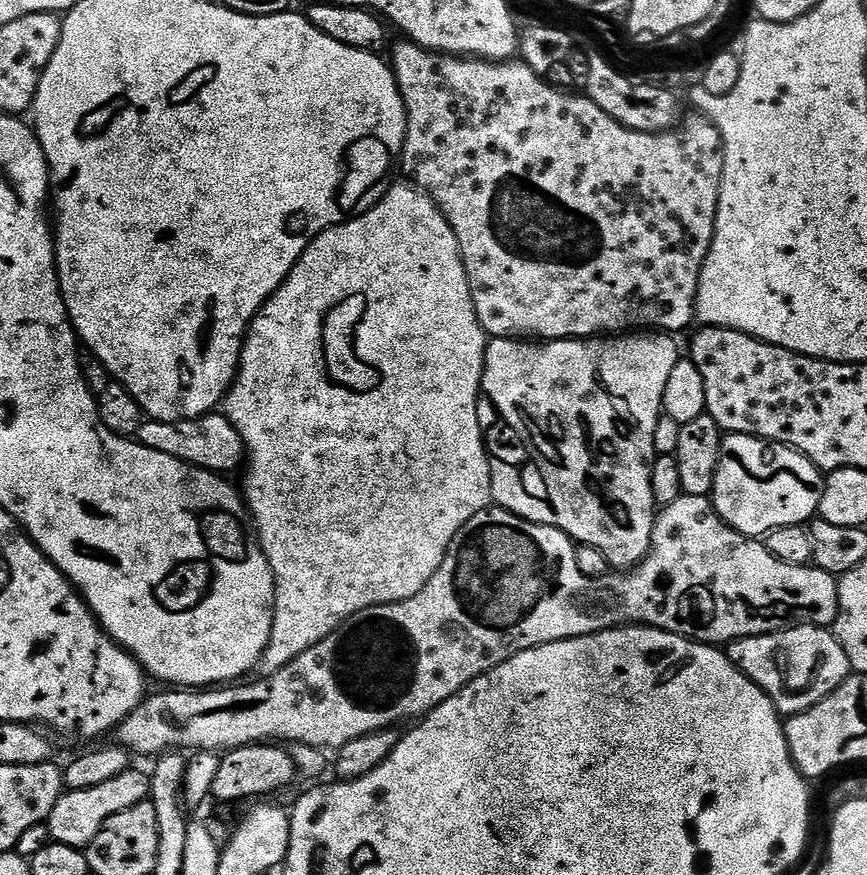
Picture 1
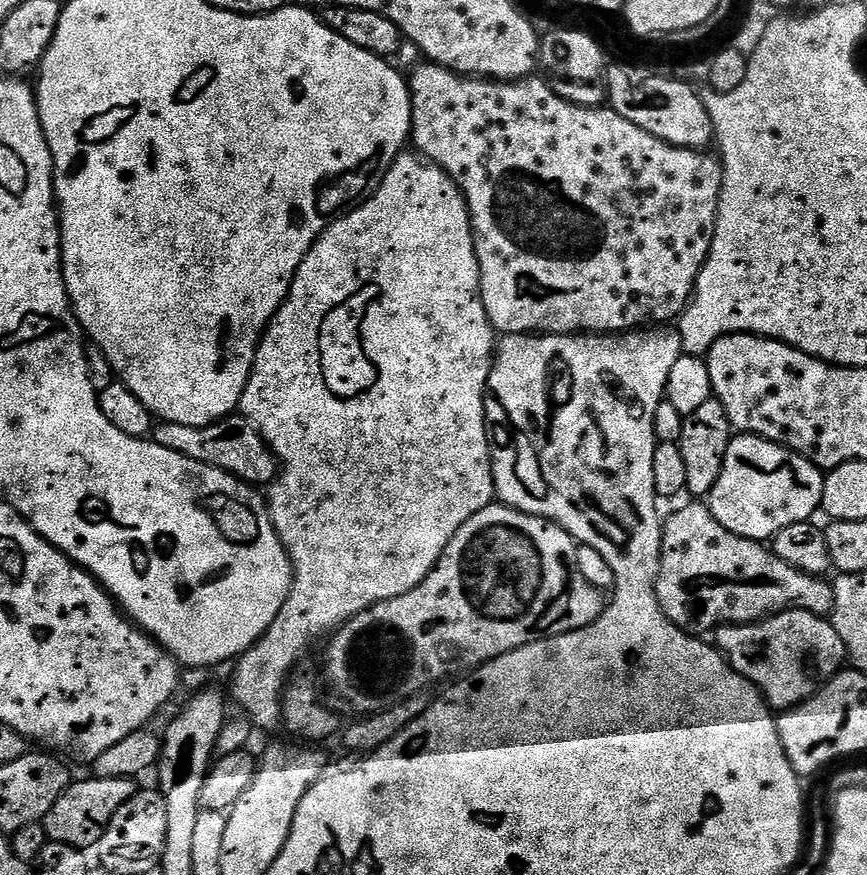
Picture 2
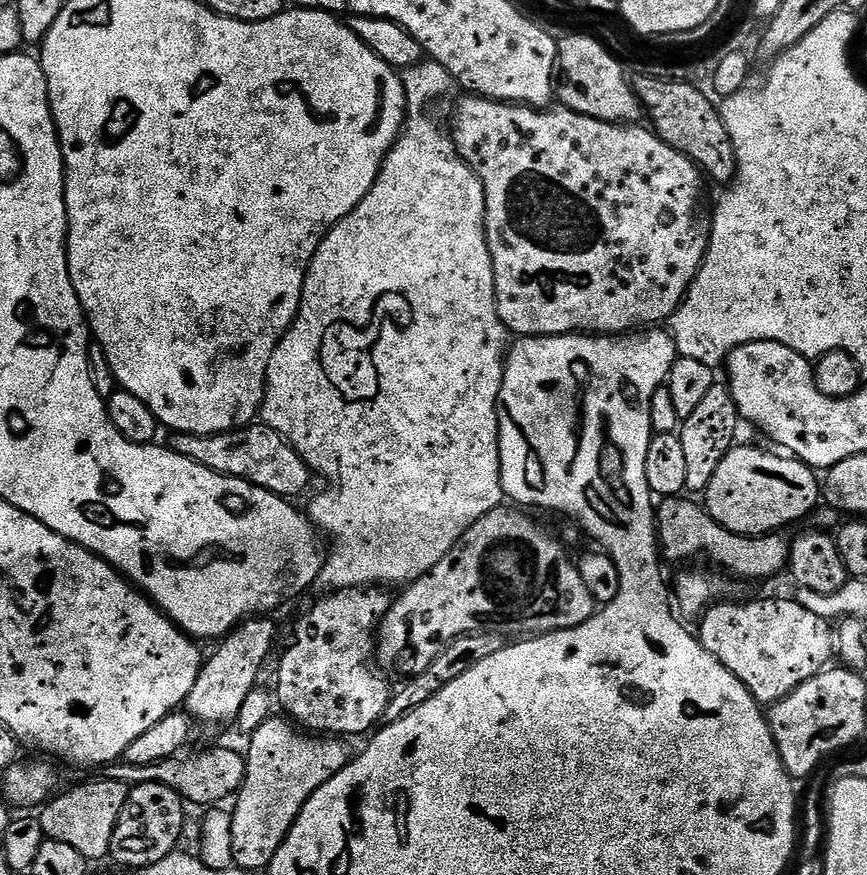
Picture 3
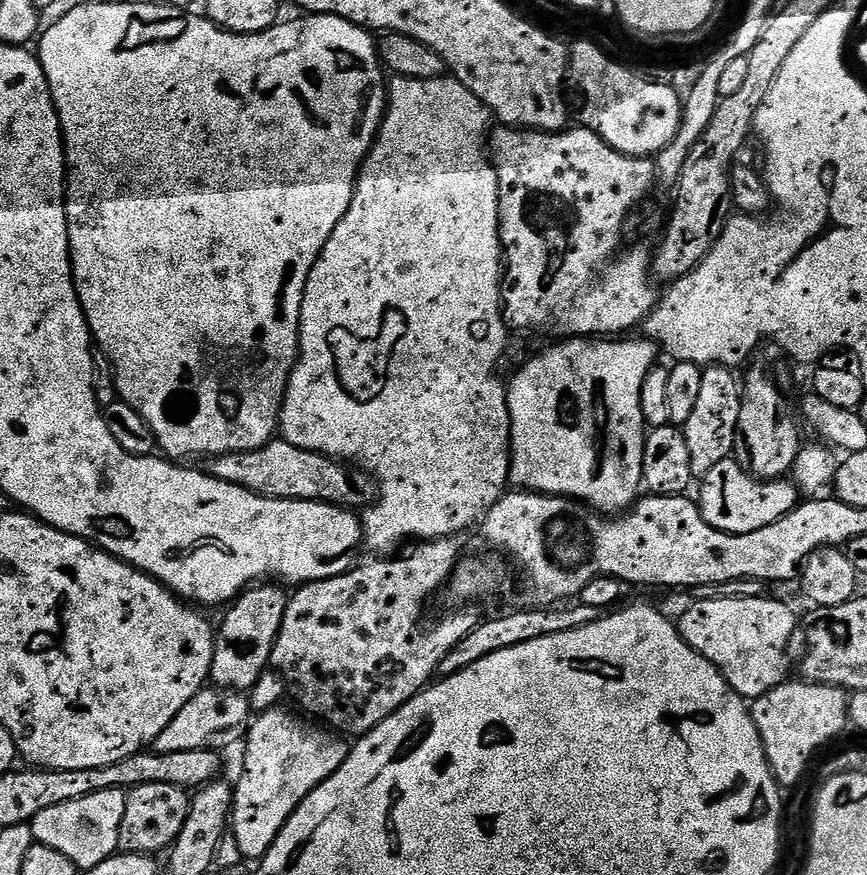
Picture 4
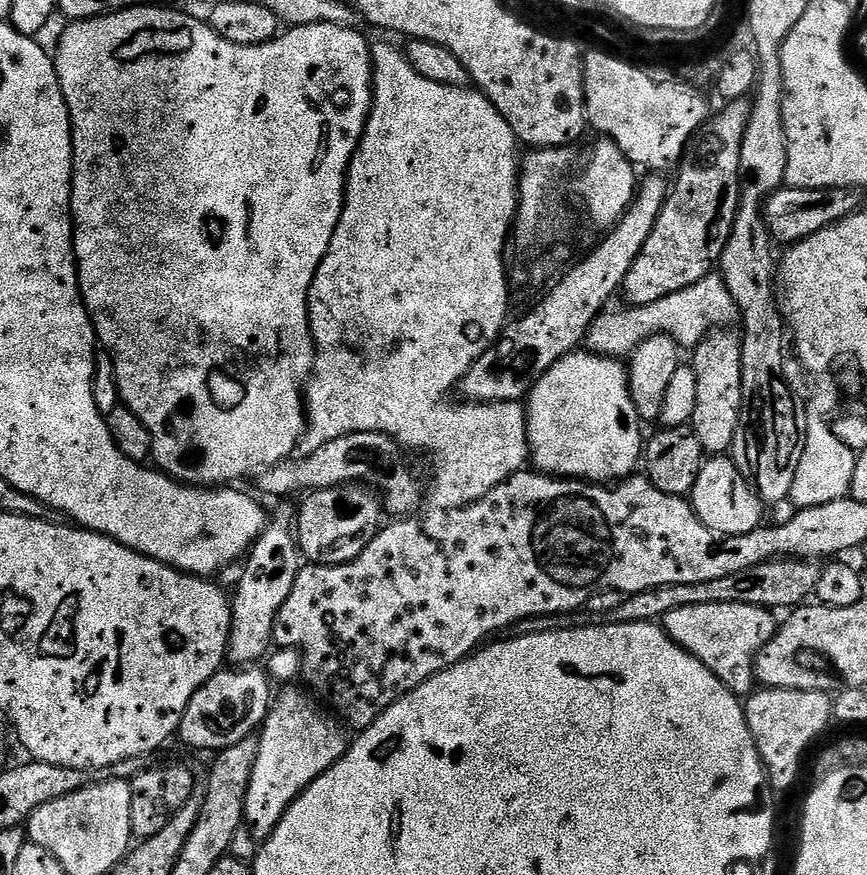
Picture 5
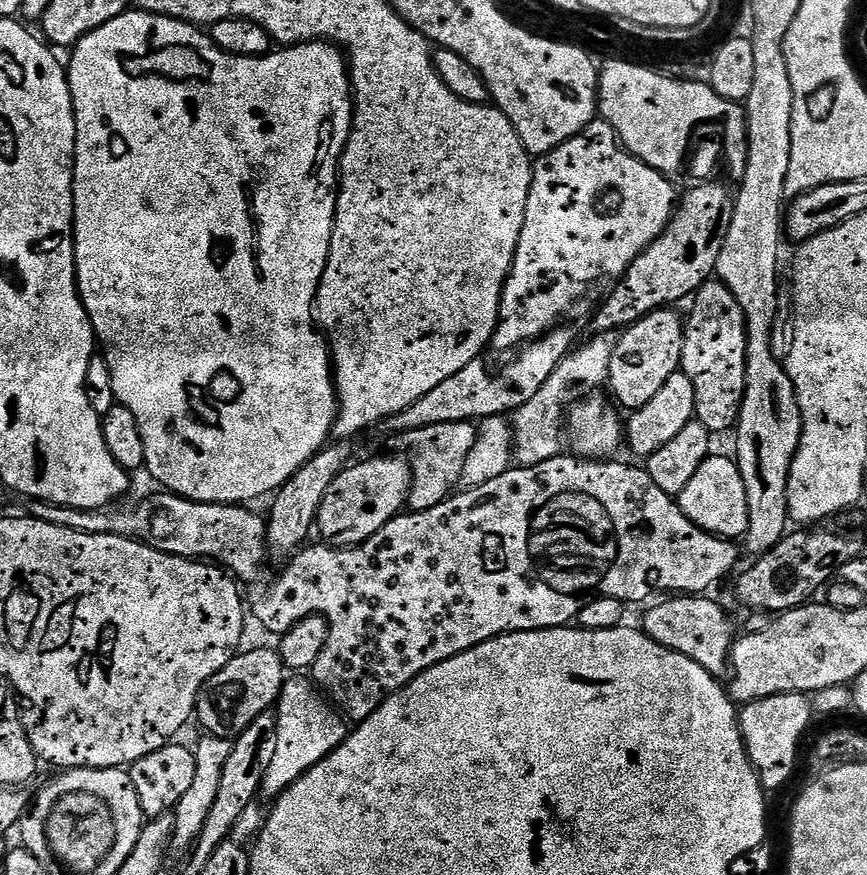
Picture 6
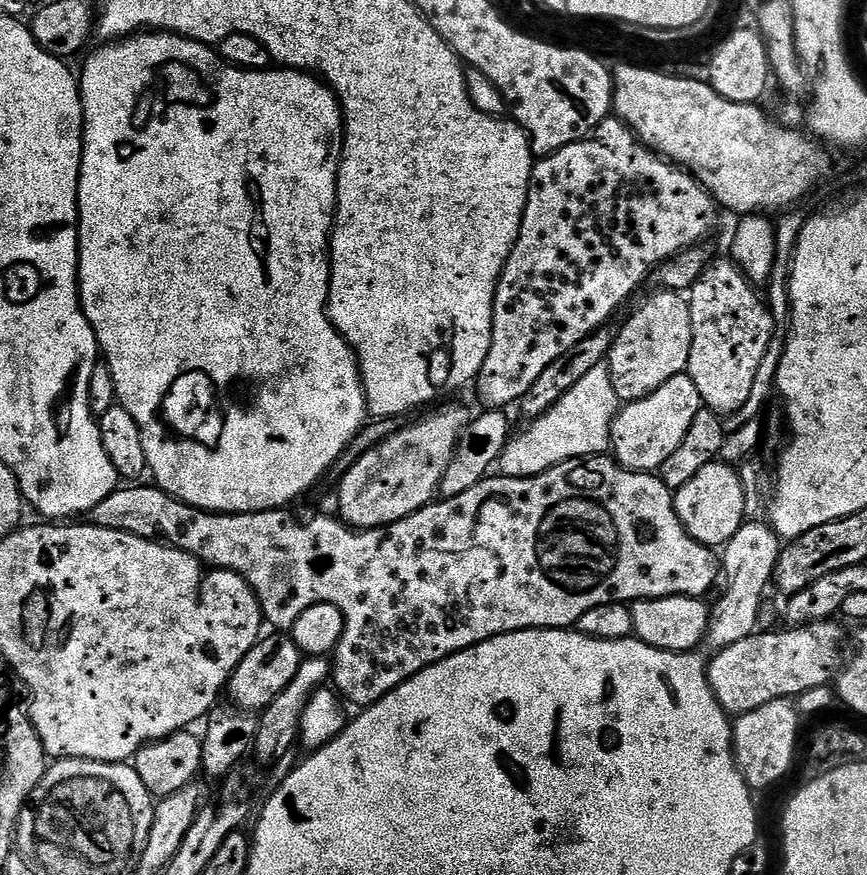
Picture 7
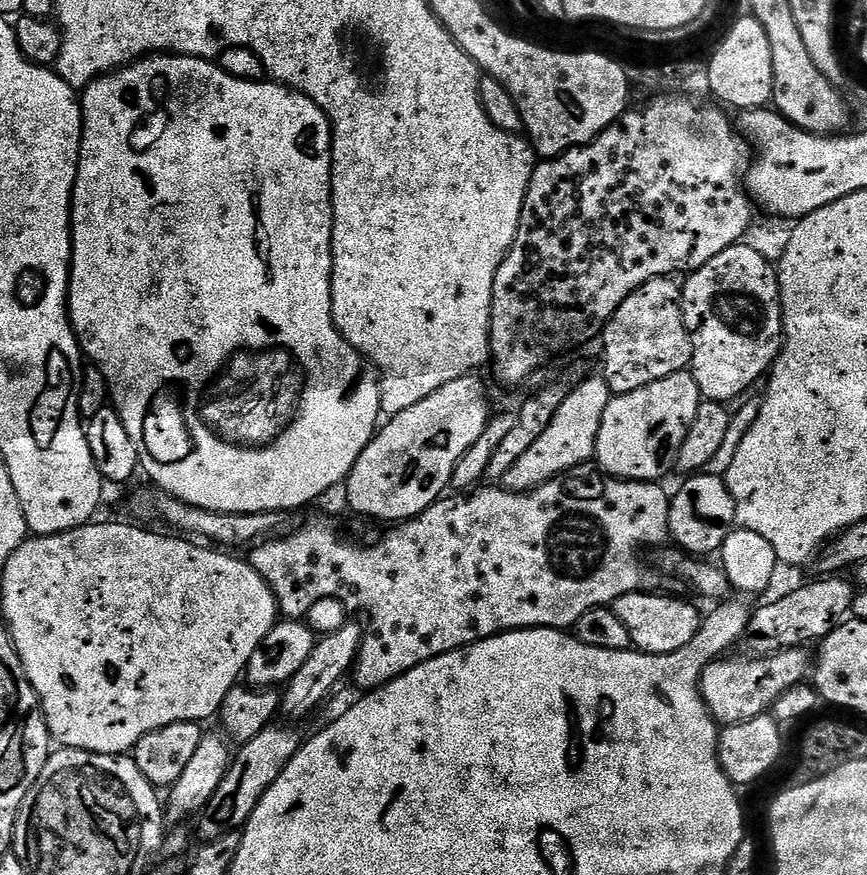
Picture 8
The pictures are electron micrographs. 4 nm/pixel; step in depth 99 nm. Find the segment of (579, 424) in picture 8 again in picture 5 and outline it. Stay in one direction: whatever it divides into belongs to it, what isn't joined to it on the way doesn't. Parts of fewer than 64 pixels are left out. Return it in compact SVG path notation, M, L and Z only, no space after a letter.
M719 274L706 275L694 282L694 286L686 286L686 290L678 290L678 294L658 298L658 302L650 302L650 306L628 306L623 310L625 312L605 310L594 318L584 336L587 351L598 356L624 358L651 336L668 336L681 349L692 350L704 341L709 332L731 325L728 323L738 316L732 295L726 290L724 278Z

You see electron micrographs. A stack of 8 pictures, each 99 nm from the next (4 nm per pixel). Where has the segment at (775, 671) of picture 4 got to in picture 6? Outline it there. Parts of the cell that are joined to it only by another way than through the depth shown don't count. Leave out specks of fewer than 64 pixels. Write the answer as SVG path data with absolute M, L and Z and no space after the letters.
M680 594L677 595L675 598L664 598L661 600L664 600L661 602L661 604L656 604L653 603L651 607L653 606L652 609L649 610L648 613L645 614L644 616L644 624L642 623L642 631L645 632L648 637L650 637L651 640L654 642L658 642L662 646L666 646L670 650L674 650L678 654L682 654L686 658L690 658L694 662L698 662L698 666L702 666L703 668L706 669L711 676L719 677L721 675L720 671L727 669L730 664L730 653L732 651L734 641L737 639L738 632L735 632L734 629L732 629L732 620L730 617L727 616L726 613L723 612L722 609L719 608L718 605L715 604L714 601L712 600L704 600L708 598L701 598L699 595L696 594Z

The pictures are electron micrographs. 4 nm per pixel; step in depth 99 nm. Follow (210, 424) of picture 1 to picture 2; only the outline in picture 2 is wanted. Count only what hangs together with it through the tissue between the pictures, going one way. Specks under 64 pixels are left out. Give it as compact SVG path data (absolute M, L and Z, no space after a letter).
M239 414L227 416L216 424L201 428L160 422L155 425L154 439L157 444L166 446L166 450L174 450L178 454L186 454L186 458L221 468L245 484L268 486L278 476L278 461L271 448L261 438L259 430Z

